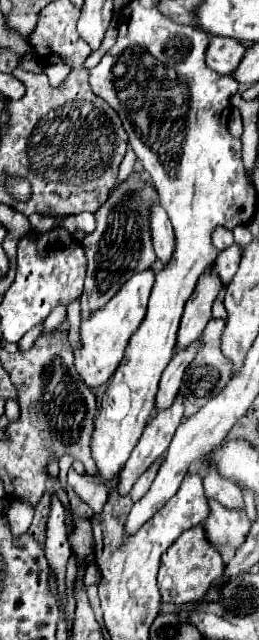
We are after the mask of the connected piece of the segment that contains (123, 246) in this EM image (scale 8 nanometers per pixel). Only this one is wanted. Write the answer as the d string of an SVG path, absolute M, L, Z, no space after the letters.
M132 173L132 177L126 179L120 187L116 187L108 201L98 209L96 231L86 235L82 241L88 259L84 293L80 297L82 317L88 317L92 309L98 309L108 299L112 299L118 293L120 285L128 281L128 277L138 271L150 269L156 261L152 241L148 237L148 197L156 201L156 189L152 189L150 183L148 189L144 189L144 185L136 181L136 173Z

